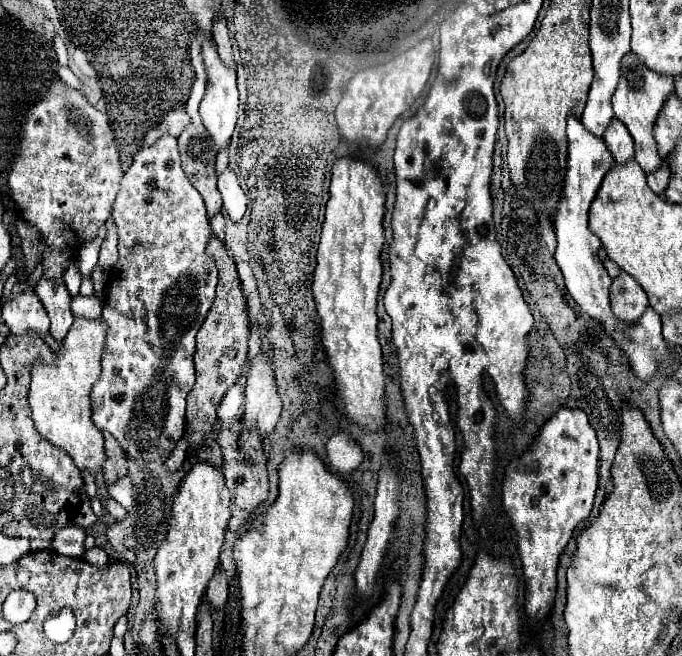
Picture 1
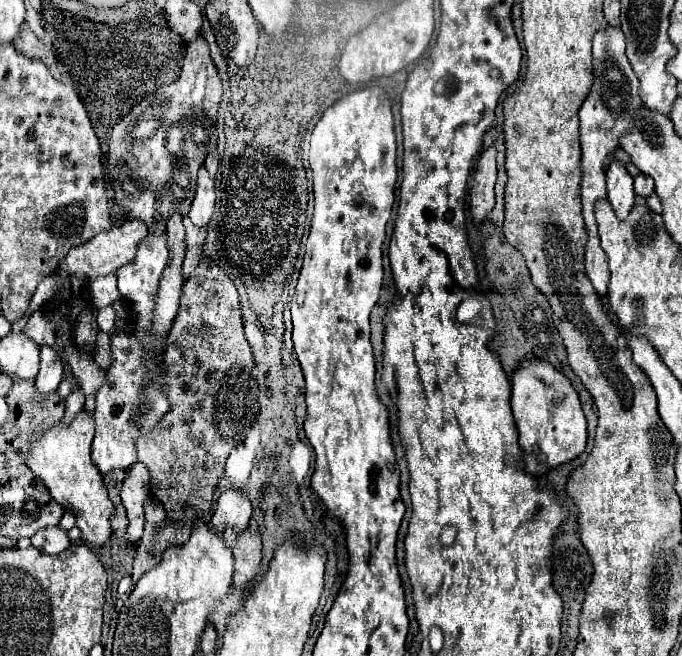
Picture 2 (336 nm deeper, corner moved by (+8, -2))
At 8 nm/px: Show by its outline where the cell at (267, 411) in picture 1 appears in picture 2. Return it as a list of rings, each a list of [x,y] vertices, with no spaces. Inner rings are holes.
[[[225,490],[211,518],[211,526],[217,534],[223,534],[227,526],[231,526],[239,534],[247,528],[249,518],[251,518],[249,498],[237,490]]]

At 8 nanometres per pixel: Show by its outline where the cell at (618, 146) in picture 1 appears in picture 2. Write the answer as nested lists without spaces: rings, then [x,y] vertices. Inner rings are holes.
[[[613,160],[607,168],[607,200],[619,220],[625,220],[635,204],[633,178],[619,160]]]

